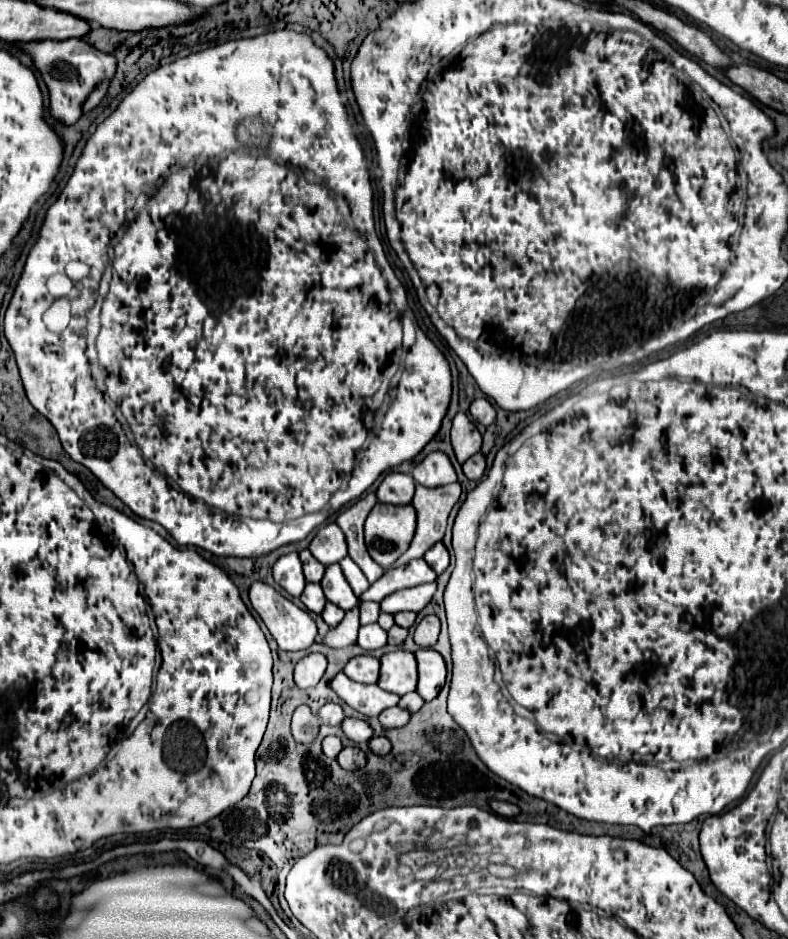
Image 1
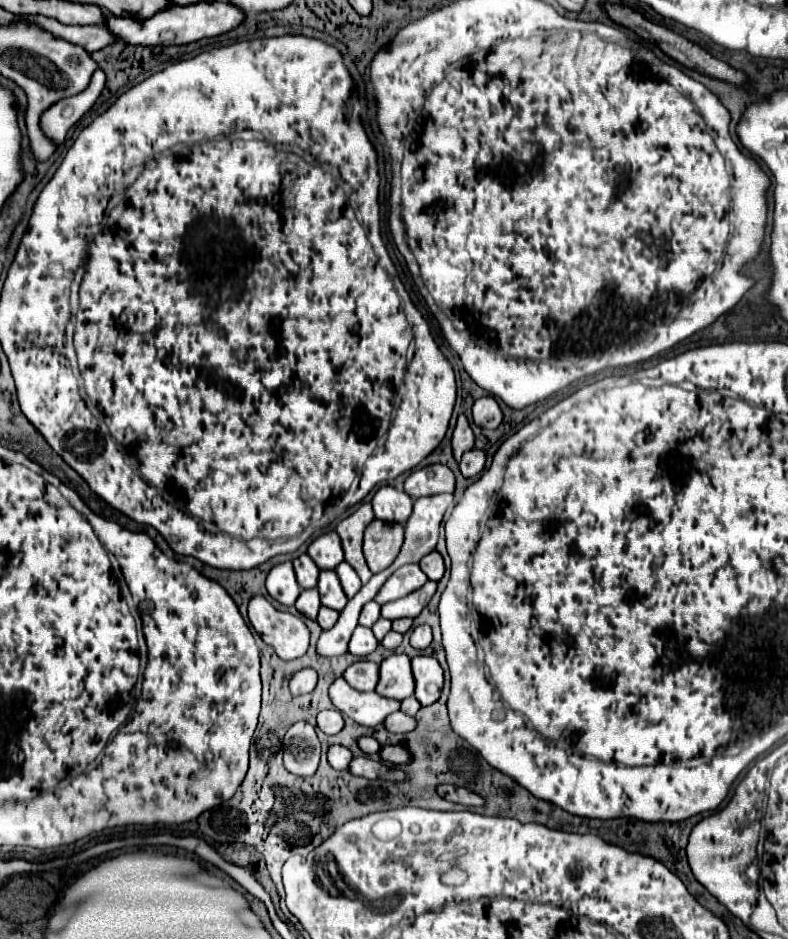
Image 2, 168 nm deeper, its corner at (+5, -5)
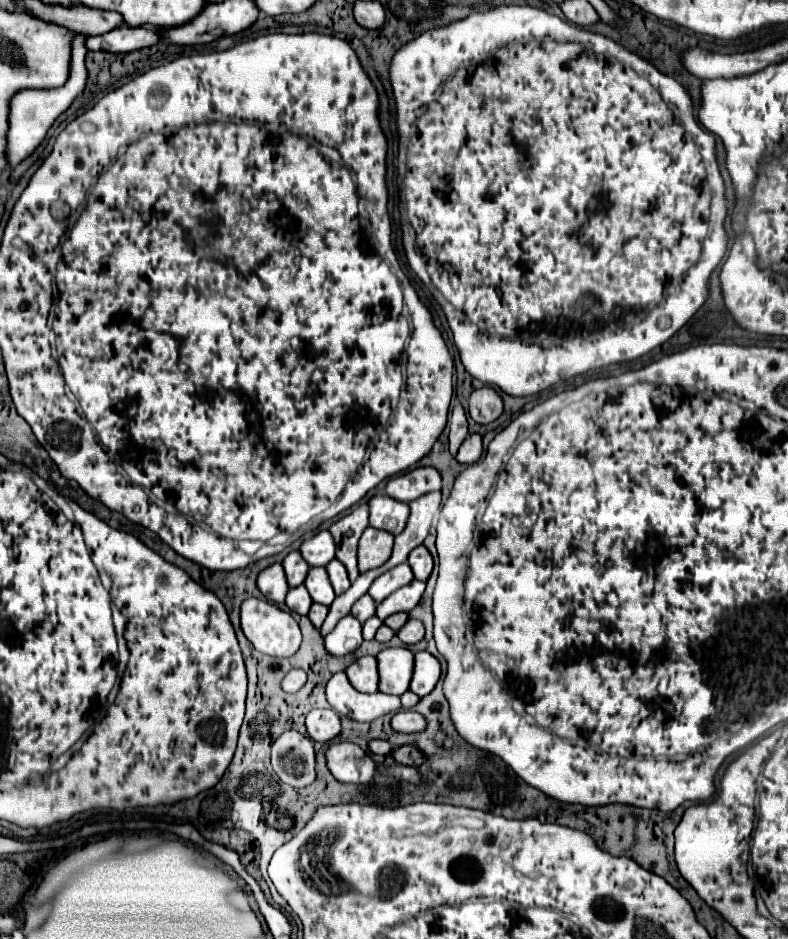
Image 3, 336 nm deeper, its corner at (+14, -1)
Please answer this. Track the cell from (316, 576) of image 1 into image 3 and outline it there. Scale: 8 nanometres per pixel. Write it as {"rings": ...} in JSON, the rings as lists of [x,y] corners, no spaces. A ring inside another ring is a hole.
{"rings":[[[289,552],[287,558],[283,560],[283,568],[285,568],[285,574],[287,574],[287,582],[291,588],[303,584],[307,572],[309,572],[309,566],[305,564],[303,556],[299,552]]]}

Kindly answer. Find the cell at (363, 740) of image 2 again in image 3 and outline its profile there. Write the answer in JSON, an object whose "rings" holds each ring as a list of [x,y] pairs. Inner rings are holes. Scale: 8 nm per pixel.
{"rings":[[[371,740],[369,742],[369,750],[373,754],[381,754],[381,756],[389,756],[393,752],[393,746],[387,740]]]}

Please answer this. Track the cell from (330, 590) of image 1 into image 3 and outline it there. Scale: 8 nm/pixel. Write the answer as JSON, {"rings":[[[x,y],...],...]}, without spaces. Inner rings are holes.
{"rings":[[[309,568],[309,574],[305,578],[305,588],[309,590],[313,602],[317,604],[331,606],[331,602],[335,600],[335,592],[325,568]]]}

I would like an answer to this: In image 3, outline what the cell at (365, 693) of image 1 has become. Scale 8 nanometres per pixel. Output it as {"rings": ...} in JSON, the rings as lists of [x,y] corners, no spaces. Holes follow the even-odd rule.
{"rings":[[[337,672],[327,684],[327,702],[331,708],[341,714],[349,716],[357,722],[371,722],[385,714],[395,714],[401,710],[401,700],[391,694],[375,692],[363,694],[355,690],[345,672]]]}

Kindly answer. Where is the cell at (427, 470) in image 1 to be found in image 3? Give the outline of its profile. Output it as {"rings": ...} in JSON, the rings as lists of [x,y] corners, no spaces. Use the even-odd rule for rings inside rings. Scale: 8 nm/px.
{"rings":[[[415,468],[391,478],[385,486],[387,496],[405,504],[433,490],[441,490],[441,476],[435,468]]]}

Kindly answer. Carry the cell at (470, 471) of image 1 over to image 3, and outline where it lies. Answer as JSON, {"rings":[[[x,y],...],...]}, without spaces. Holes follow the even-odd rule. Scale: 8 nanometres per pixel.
{"rings":[[[469,434],[465,438],[465,442],[461,444],[461,448],[459,448],[457,460],[463,462],[463,464],[473,464],[473,462],[477,462],[481,458],[481,452],[483,452],[481,434]]]}

